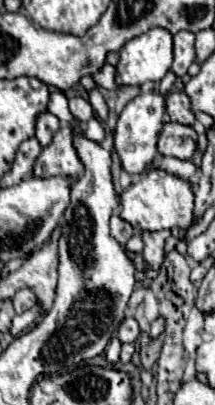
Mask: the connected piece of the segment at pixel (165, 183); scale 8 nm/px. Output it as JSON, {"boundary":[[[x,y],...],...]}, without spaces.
{"boundary":[[[152,170],[136,180],[128,190],[120,194],[120,216],[130,222],[136,230],[156,232],[156,230],[172,230],[172,228],[188,228],[192,224],[194,196],[190,192],[190,184],[178,176],[172,176],[164,170]]]}

